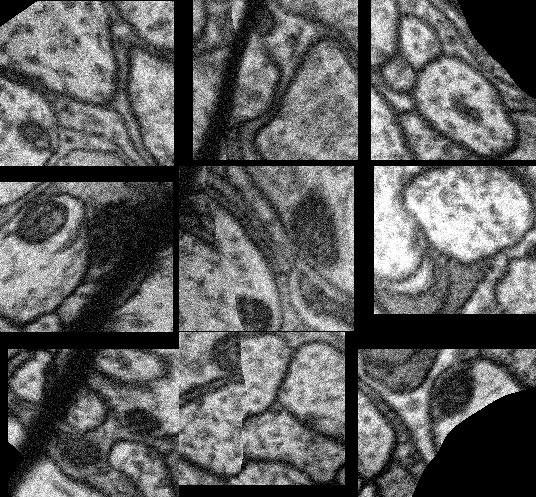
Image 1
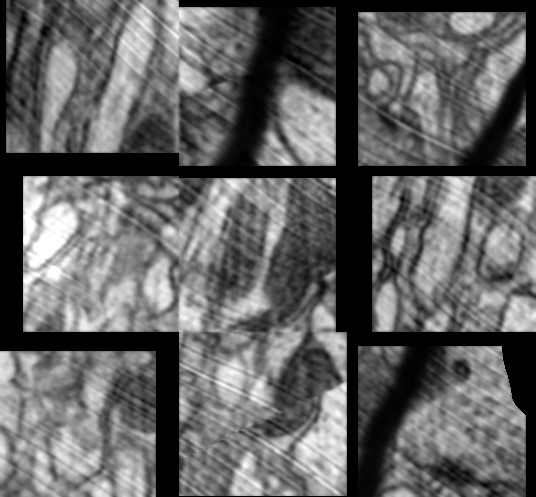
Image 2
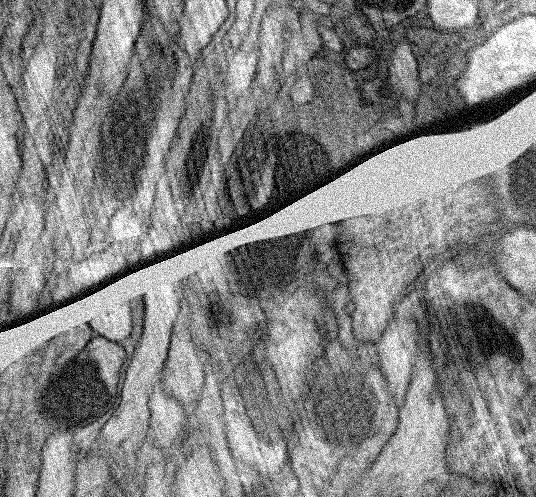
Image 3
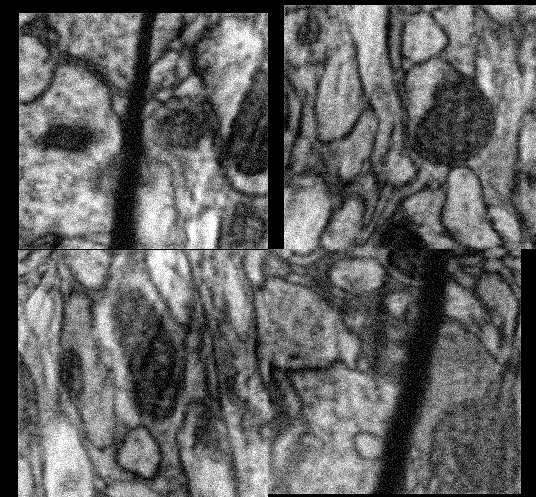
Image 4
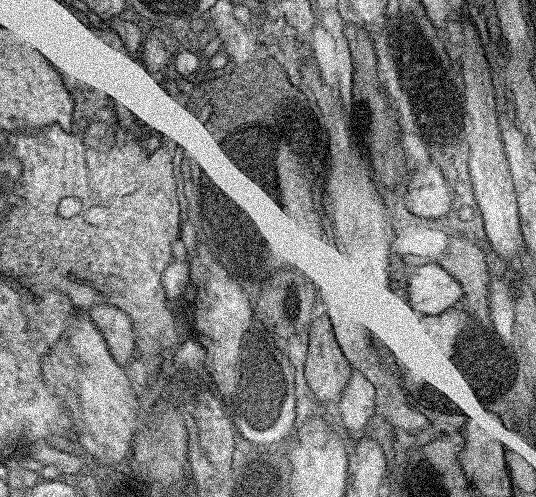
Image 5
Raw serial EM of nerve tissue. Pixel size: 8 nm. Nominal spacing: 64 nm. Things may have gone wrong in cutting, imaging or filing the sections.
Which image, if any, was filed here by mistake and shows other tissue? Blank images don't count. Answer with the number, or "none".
1

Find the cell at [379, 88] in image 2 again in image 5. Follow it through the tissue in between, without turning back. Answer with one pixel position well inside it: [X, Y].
[186, 63]

